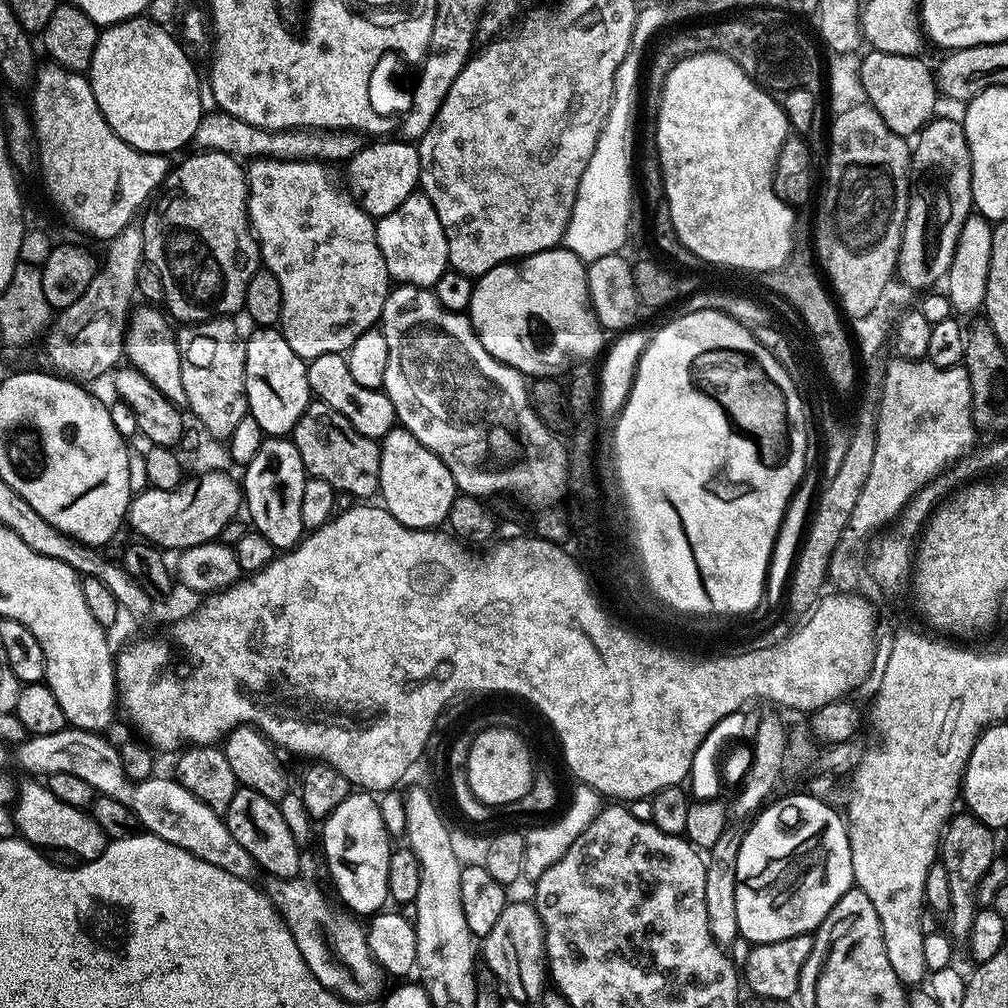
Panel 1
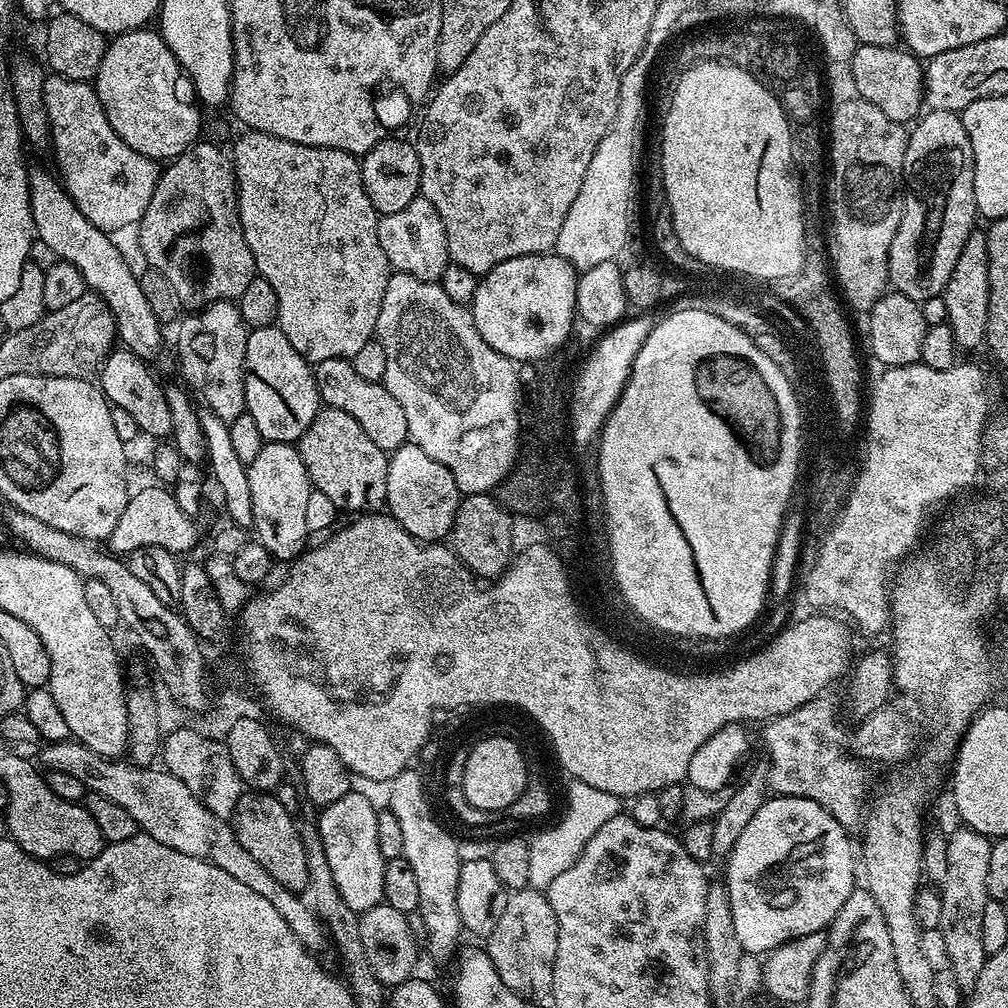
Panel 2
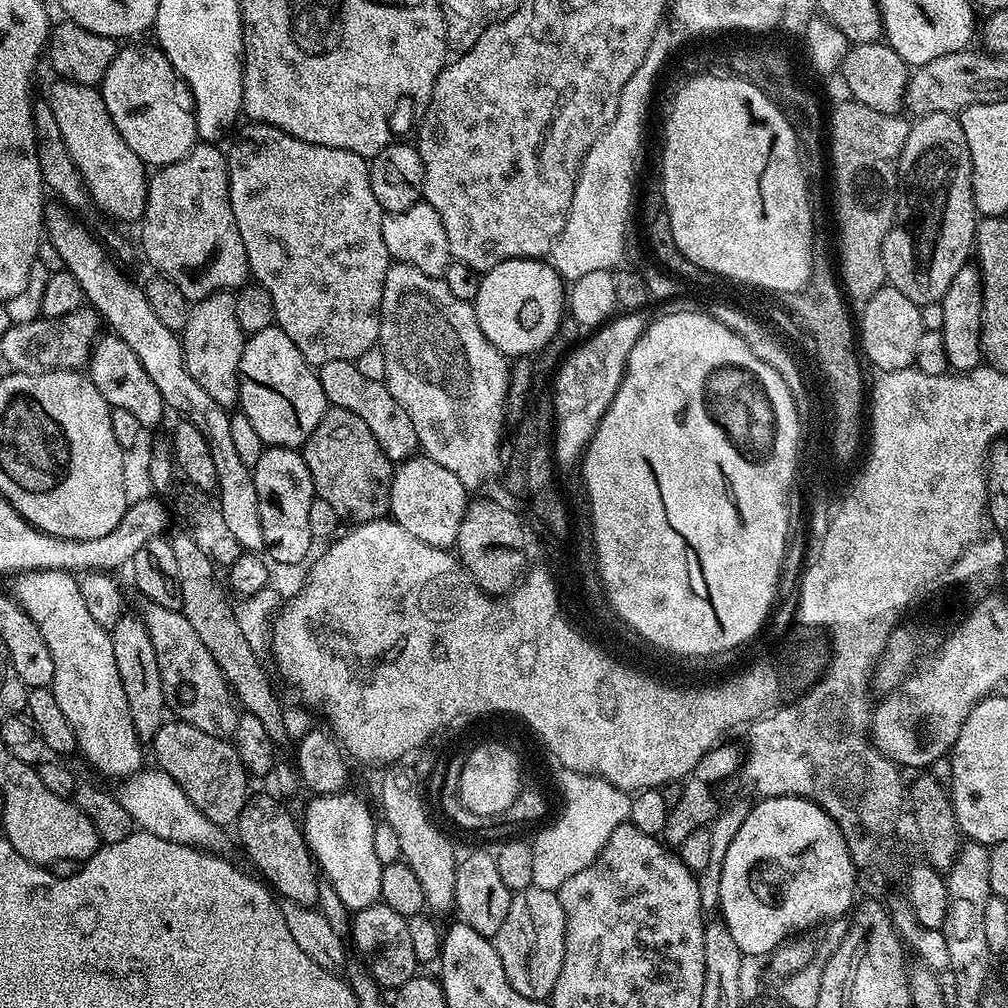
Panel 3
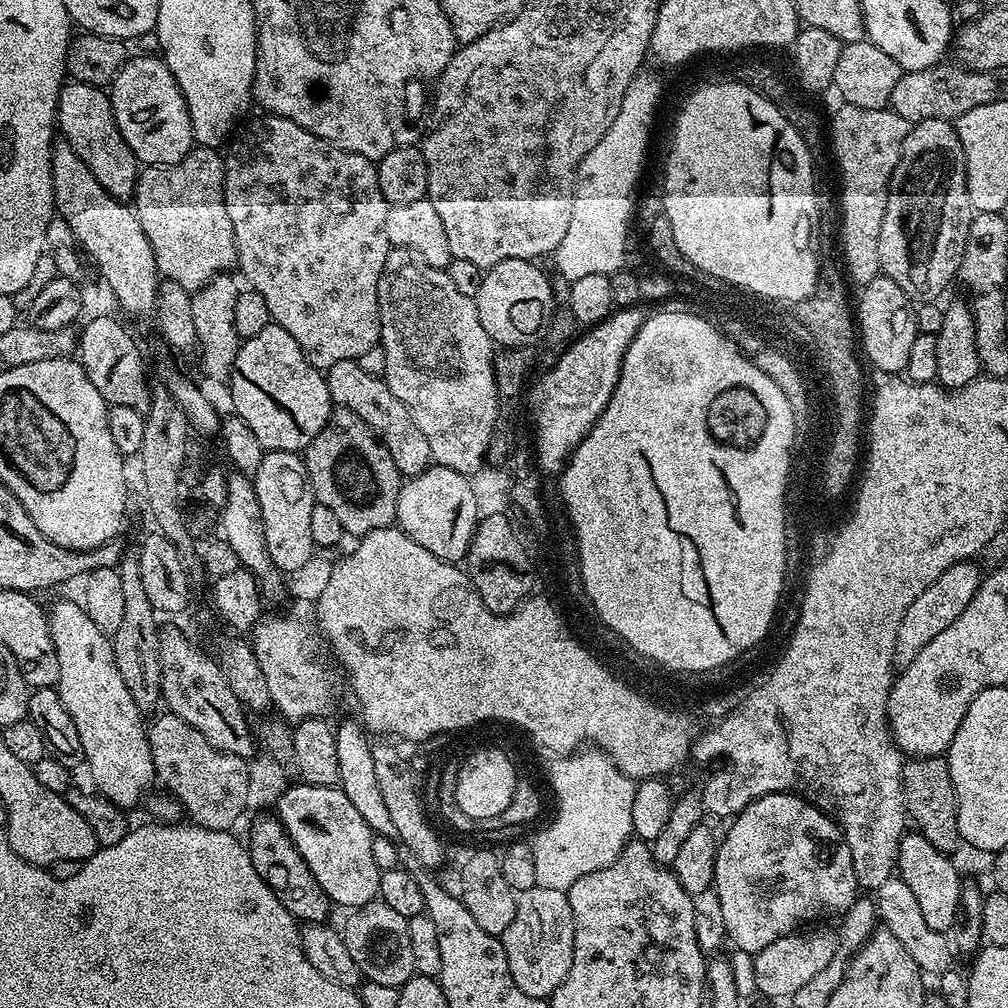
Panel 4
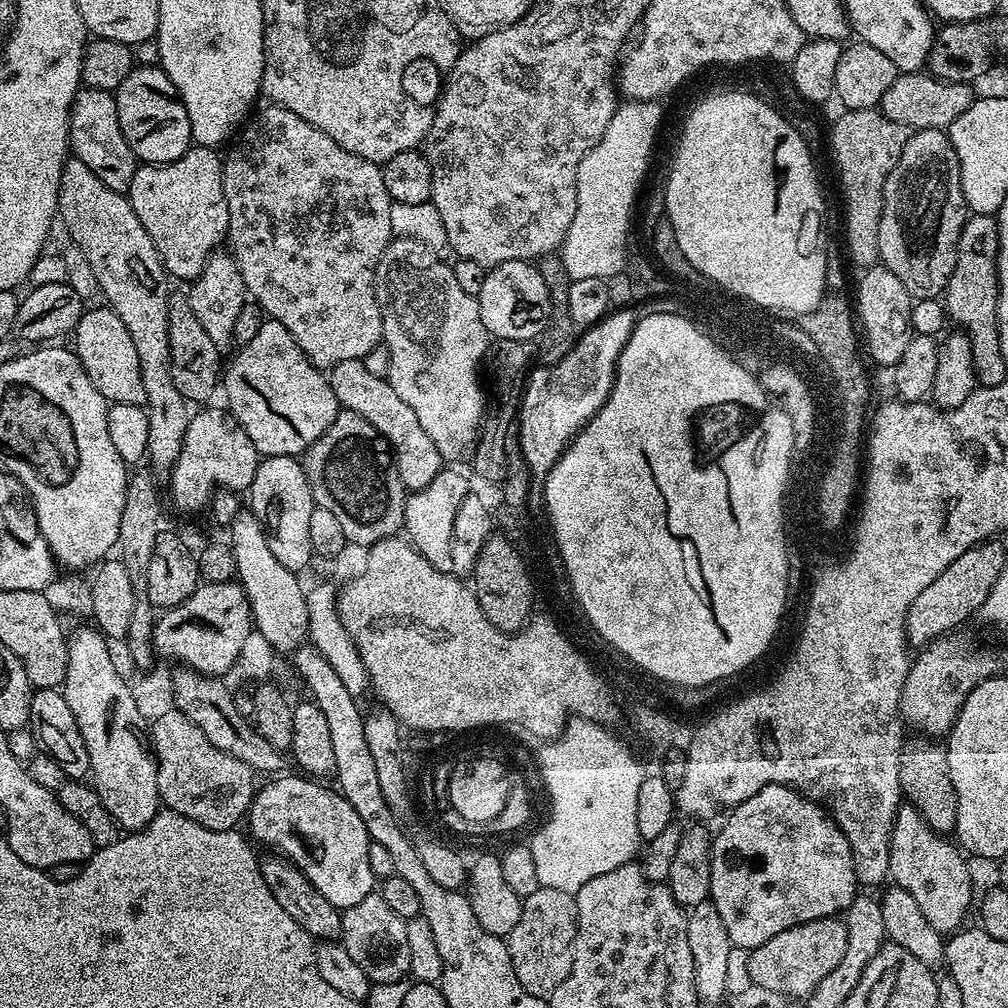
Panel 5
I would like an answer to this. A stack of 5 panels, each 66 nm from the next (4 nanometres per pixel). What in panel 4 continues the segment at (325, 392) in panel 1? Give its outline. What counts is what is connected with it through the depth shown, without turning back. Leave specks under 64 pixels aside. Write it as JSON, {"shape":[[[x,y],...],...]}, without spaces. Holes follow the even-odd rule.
{"shape":[[[355,360],[334,362],[334,366],[326,369],[326,379],[333,405],[358,414],[358,418],[362,418],[362,422],[374,430],[376,437],[386,446],[390,458],[394,458],[394,466],[398,466],[401,477],[416,476],[430,467],[433,459],[426,434],[418,430],[414,418],[410,418],[408,405],[394,398],[394,390],[390,390],[385,380],[374,374],[366,374],[366,370],[362,370]]]}

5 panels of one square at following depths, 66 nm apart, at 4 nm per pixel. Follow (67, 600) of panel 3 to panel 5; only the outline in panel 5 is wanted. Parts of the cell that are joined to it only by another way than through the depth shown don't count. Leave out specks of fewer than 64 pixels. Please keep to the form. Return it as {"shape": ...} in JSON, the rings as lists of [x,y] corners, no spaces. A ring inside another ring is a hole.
{"shape":[[[95,627],[80,628],[68,636],[68,657],[66,658],[66,678],[62,691],[78,730],[82,730],[82,742],[86,742],[86,754],[90,754],[90,780],[96,793],[102,798],[102,806],[110,810],[117,825],[125,833],[139,832],[152,821],[162,805],[158,794],[158,774],[156,758],[146,731],[146,717],[138,710],[129,681],[120,677],[116,660],[112,657],[109,641]]]}

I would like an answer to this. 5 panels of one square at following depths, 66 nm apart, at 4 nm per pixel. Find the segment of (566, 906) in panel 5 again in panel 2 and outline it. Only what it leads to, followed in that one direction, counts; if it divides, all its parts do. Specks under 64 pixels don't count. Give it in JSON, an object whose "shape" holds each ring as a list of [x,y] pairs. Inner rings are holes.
{"shape":[[[530,887],[513,891],[508,897],[506,911],[503,912],[498,926],[494,926],[494,934],[490,934],[486,938],[486,951],[498,970],[498,978],[502,978],[502,982],[506,982],[506,986],[510,986],[510,990],[514,990],[514,994],[523,996],[525,1000],[535,1000],[537,1002],[543,1001],[543,996],[544,999],[551,997],[552,987],[554,986],[554,958],[558,954],[558,922],[554,918],[554,910],[550,910],[550,902],[548,901],[547,895],[543,891]]]}

